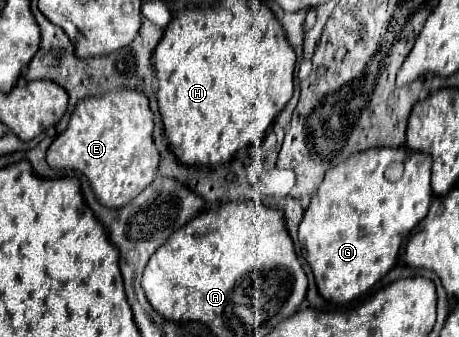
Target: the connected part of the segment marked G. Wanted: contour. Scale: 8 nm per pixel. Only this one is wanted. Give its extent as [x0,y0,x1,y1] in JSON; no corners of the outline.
[299,146,431,304]

